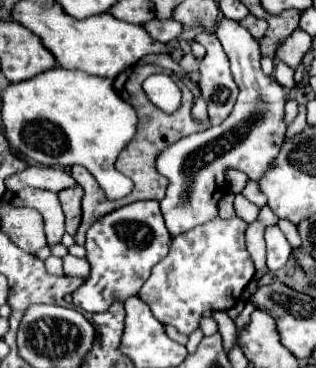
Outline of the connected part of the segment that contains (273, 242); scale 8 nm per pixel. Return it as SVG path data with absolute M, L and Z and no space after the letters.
M269 226L265 230L265 242L267 242L267 270L275 272L283 268L285 262L289 260L291 246L277 226Z

